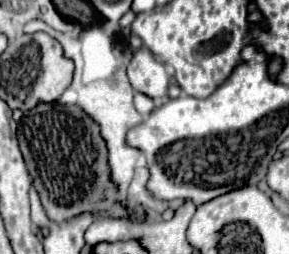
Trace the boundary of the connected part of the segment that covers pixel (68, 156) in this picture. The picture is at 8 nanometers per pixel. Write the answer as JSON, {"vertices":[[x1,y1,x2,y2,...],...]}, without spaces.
{"vertices":[[39,103,35,109,25,111,17,127,23,159,33,177,33,185,39,191,47,217,55,223,63,223,83,213,107,213,111,219,129,219,143,223,145,213,133,215,123,203,117,185,109,171,109,151,101,137,99,123,93,121,77,105]]}

